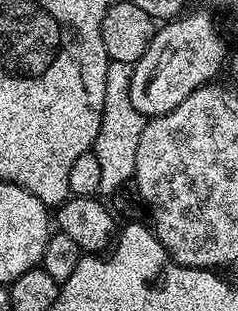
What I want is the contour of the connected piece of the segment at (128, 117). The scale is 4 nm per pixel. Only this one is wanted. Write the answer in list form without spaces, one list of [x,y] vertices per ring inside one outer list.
[[[110,61],[105,74],[105,106],[101,114],[101,130],[95,139],[94,154],[101,166],[101,186],[99,192],[113,194],[118,188],[130,185],[135,179],[137,166],[137,146],[141,143],[141,130],[145,117],[133,110],[129,98],[131,68],[126,64]]]

